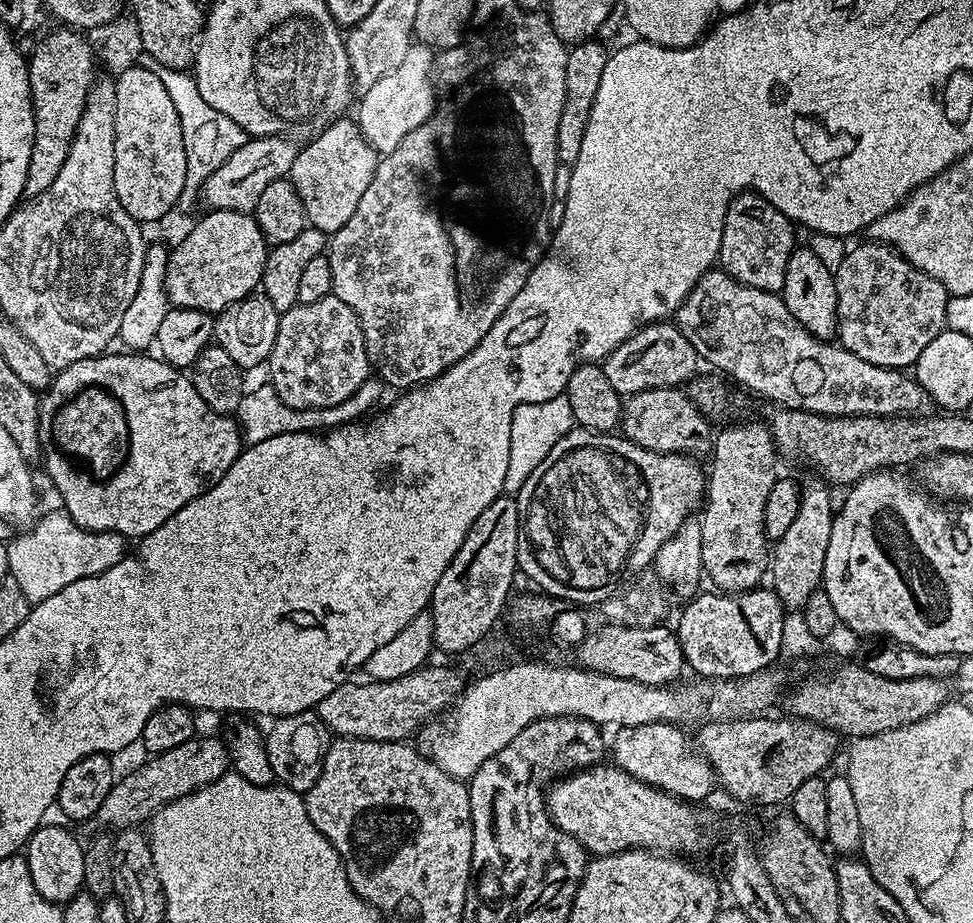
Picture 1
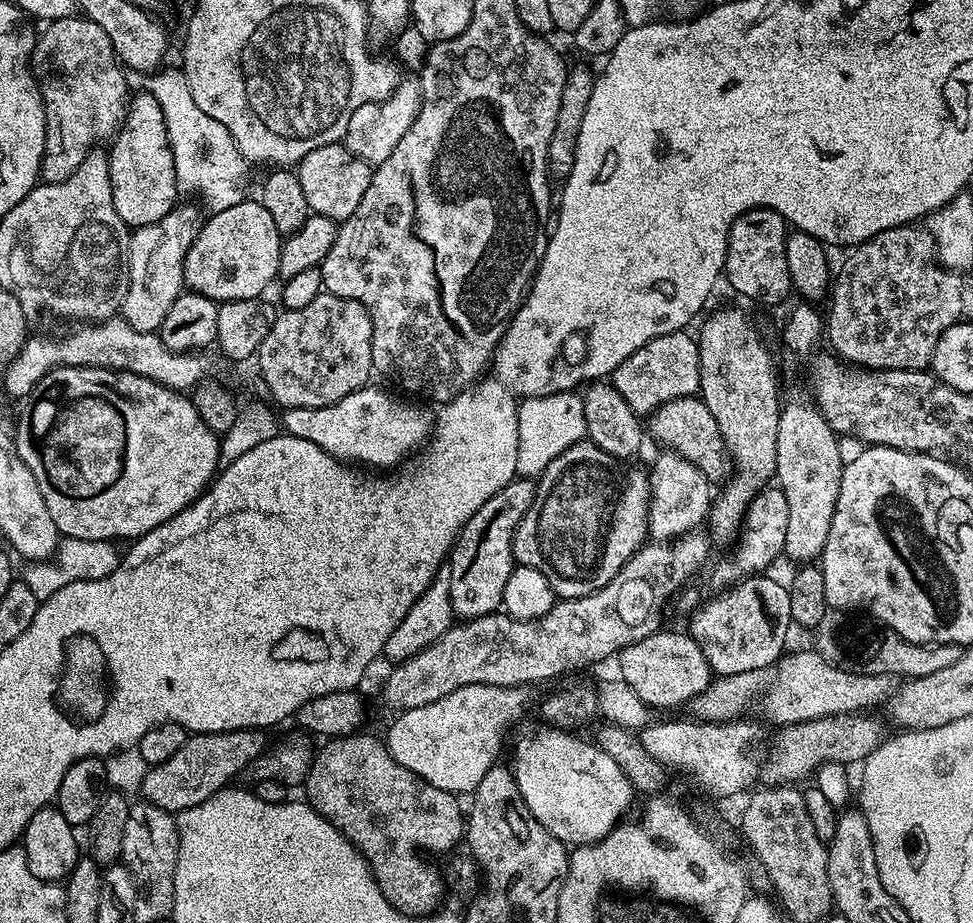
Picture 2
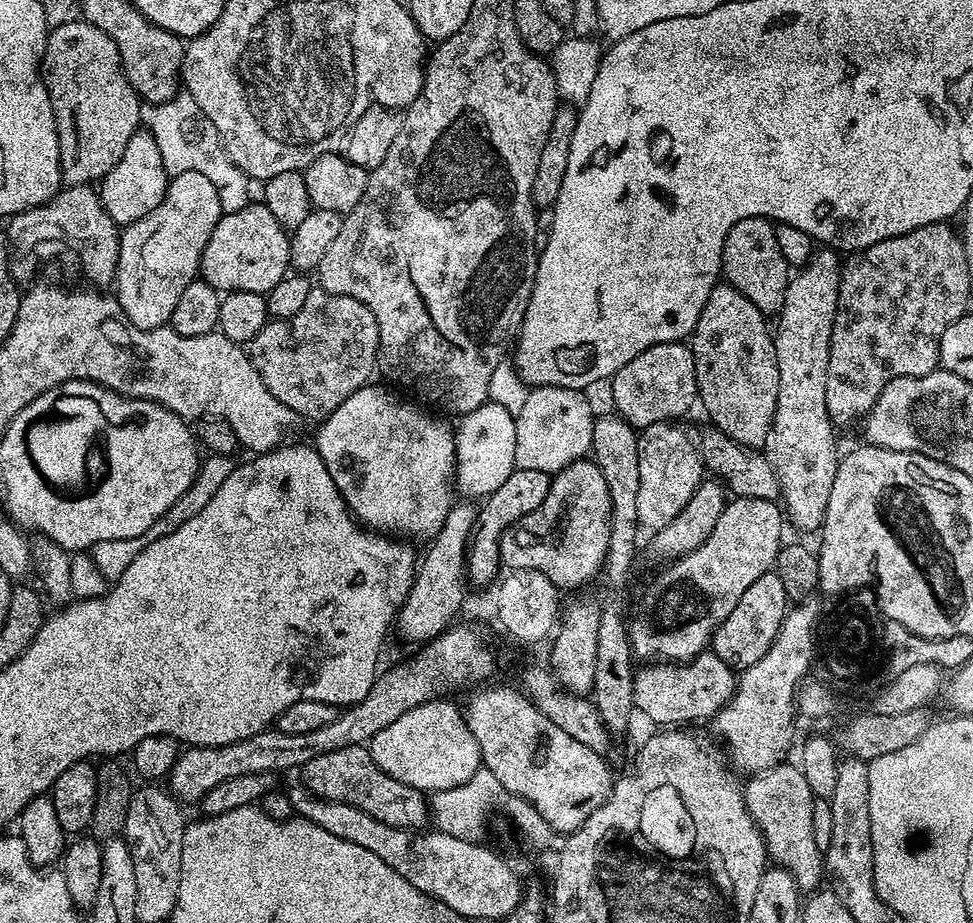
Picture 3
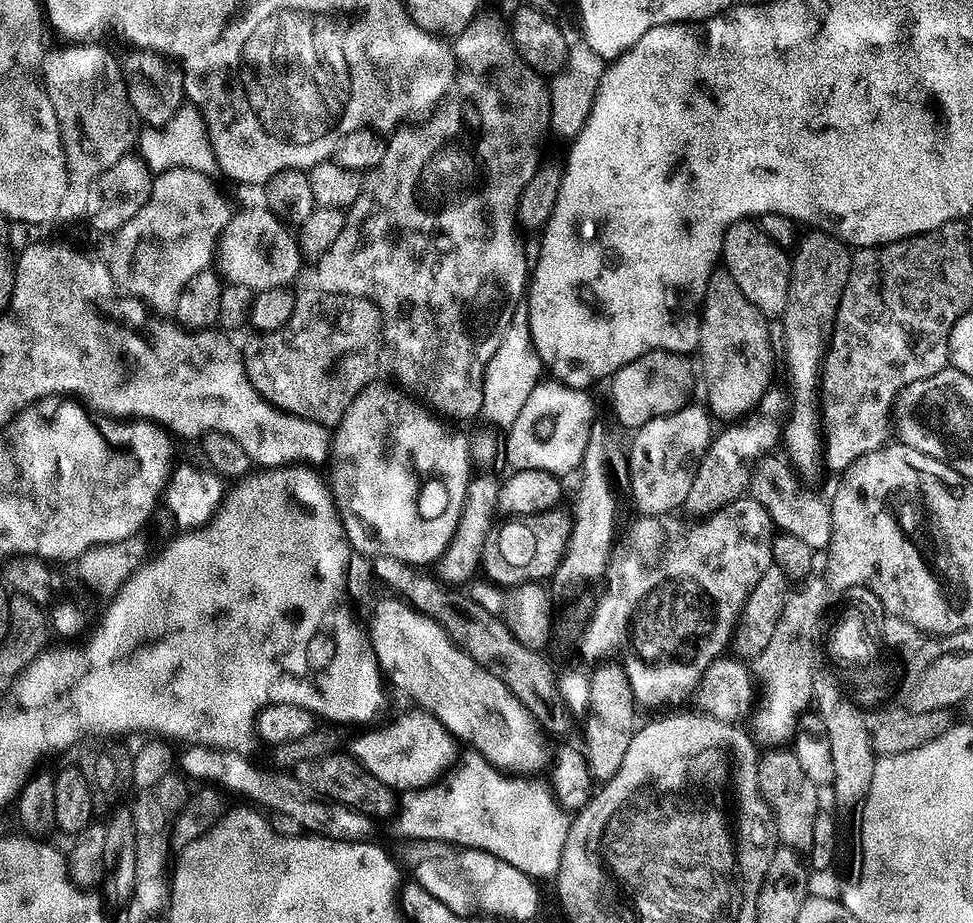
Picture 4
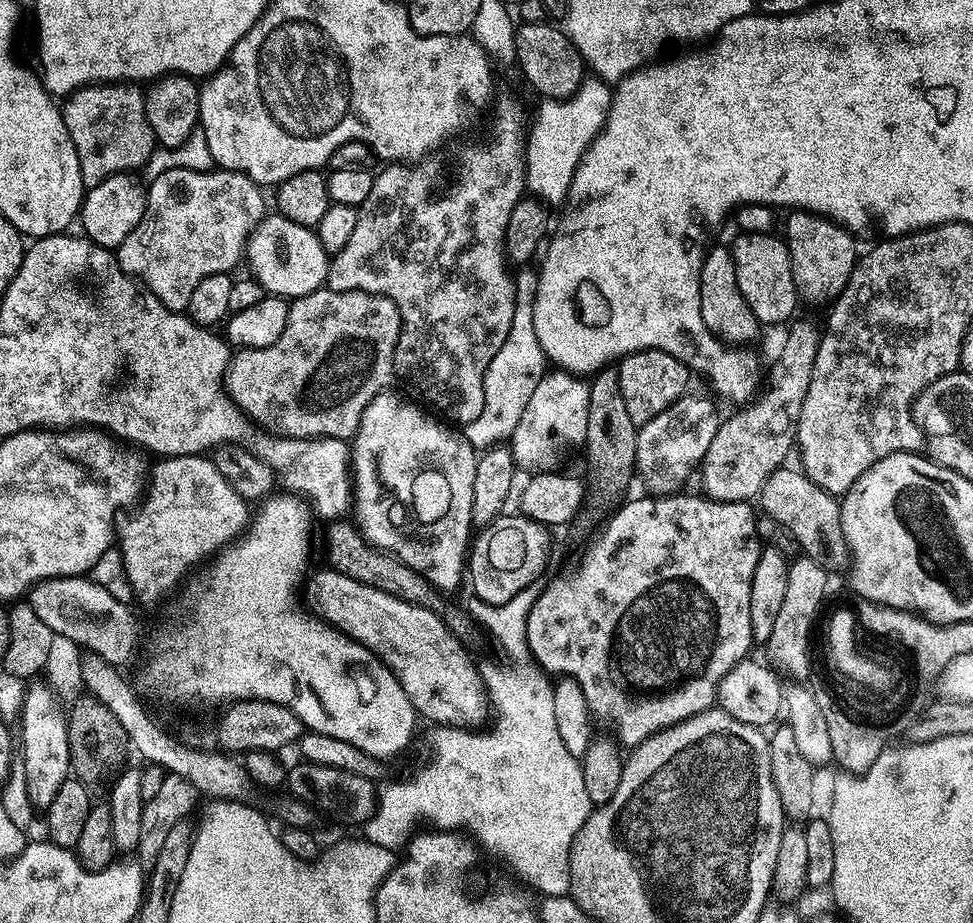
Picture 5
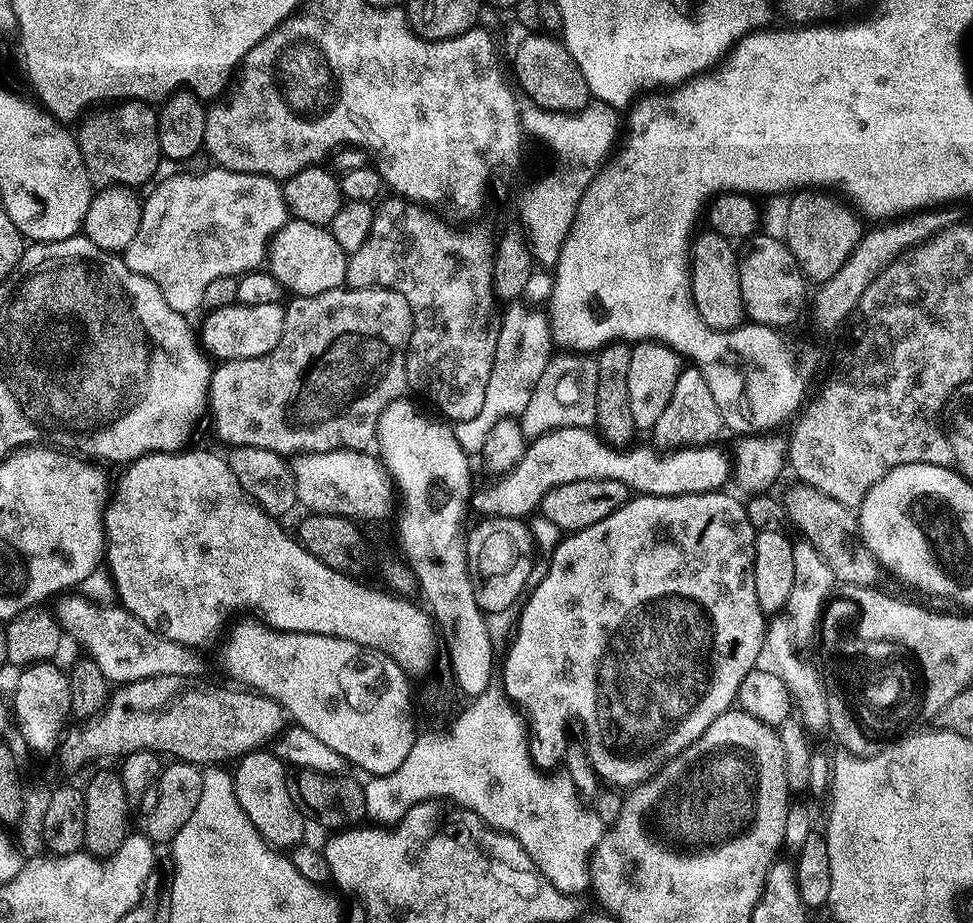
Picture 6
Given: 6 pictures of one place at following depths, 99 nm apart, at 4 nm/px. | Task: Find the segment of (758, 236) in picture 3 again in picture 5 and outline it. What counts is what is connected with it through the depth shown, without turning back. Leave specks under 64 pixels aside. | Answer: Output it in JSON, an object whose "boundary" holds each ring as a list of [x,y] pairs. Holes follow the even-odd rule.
{"boundary":[[[740,232],[737,237],[736,241],[731,241],[730,247],[734,258],[734,274],[738,274],[738,290],[742,290],[746,306],[750,306],[754,318],[761,325],[783,325],[791,321],[797,315],[798,297],[787,243],[772,232]]]}

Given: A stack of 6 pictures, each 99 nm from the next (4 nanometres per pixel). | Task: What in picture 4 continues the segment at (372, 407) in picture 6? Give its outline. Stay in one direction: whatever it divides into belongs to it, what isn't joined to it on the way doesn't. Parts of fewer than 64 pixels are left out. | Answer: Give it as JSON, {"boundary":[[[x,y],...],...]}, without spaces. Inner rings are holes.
{"boundary":[[[309,286],[305,292],[296,292],[294,314],[290,322],[276,332],[253,335],[253,340],[242,348],[245,374],[267,404],[297,416],[302,420],[313,420],[325,426],[339,425],[354,398],[365,386],[377,379],[376,371],[382,368],[384,348],[384,315],[373,300],[361,296],[343,296],[337,292],[324,292]]]}

